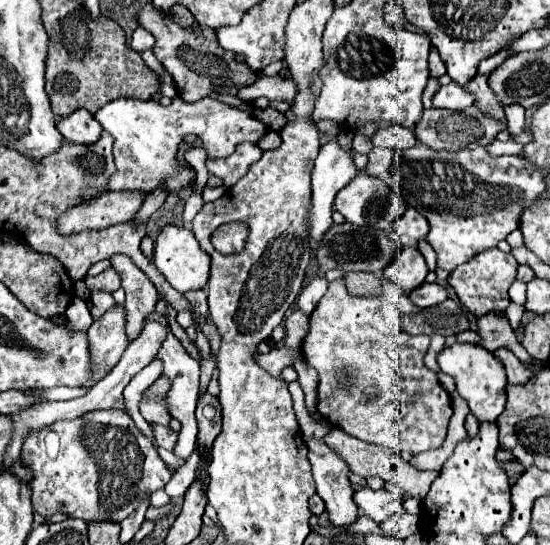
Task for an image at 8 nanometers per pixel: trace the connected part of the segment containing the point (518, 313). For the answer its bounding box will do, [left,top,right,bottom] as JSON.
[506,302,524,330]

